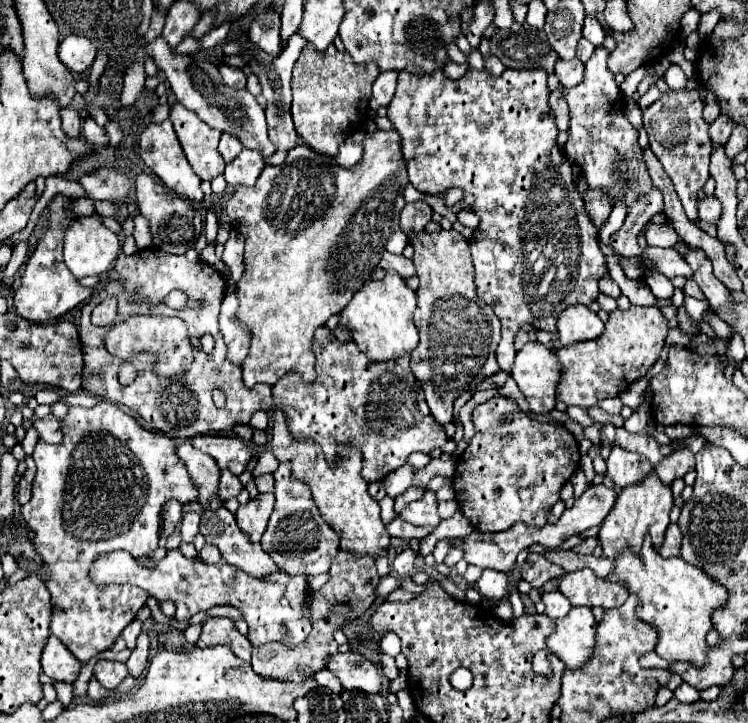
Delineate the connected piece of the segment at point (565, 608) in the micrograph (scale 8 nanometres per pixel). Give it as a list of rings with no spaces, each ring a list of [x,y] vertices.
[[[558,590],[556,592],[544,592],[542,594],[542,602],[546,604],[546,614],[552,620],[566,616],[570,612],[570,608],[572,608],[572,604],[568,602],[568,598],[564,598],[562,592],[558,592]]]

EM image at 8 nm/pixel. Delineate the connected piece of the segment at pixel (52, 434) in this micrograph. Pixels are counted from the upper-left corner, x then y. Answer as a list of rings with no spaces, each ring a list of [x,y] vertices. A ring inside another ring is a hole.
[[[46,416],[40,420],[34,420],[32,424],[38,432],[38,438],[44,442],[54,442],[58,444],[62,440],[62,432],[60,432],[60,420],[54,416]]]

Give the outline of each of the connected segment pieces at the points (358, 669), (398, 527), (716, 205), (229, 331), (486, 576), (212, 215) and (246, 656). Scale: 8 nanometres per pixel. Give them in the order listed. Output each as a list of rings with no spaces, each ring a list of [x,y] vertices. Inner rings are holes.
[[[358,652],[334,654],[328,658],[328,670],[332,670],[346,690],[362,690],[370,694],[384,694],[386,682],[382,670],[366,660]]]
[[[396,516],[390,524],[386,524],[386,530],[390,536],[404,538],[404,540],[410,540],[410,538],[422,540],[424,536],[428,536],[432,532],[432,528],[416,528],[410,522],[404,522],[404,518],[400,518],[400,516]]]
[[[706,196],[704,200],[698,202],[700,220],[704,220],[708,224],[716,224],[720,220],[720,214],[722,214],[722,206],[716,196]]]
[[[232,290],[226,294],[222,308],[220,308],[220,332],[228,346],[228,358],[234,364],[244,362],[248,348],[250,348],[250,340],[252,340],[252,332],[236,318],[238,306],[240,304],[236,300],[236,290]]]
[[[484,570],[476,582],[476,588],[484,598],[501,601],[509,593],[508,576],[500,574],[498,570]]]
[[[208,208],[206,210],[206,236],[208,236],[208,242],[214,242],[216,240],[216,230],[218,230],[218,218],[216,218],[216,212],[214,208]]]
[[[210,618],[204,626],[202,626],[202,634],[198,638],[198,648],[202,646],[218,646],[218,644],[226,644],[232,648],[232,652],[244,660],[250,662],[250,650],[252,644],[248,642],[246,636],[242,636],[234,622],[228,618]]]

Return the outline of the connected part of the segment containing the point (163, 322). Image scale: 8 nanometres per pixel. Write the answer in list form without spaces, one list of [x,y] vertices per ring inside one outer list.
[[[142,314],[142,316],[130,316],[120,326],[126,330],[124,338],[122,338],[122,332],[118,332],[120,330],[118,326],[112,326],[104,338],[110,354],[114,354],[122,360],[130,360],[132,356],[138,356],[138,354],[152,354],[154,356],[154,374],[158,378],[164,378],[164,380],[170,380],[170,378],[184,374],[184,370],[192,364],[194,348],[192,348],[192,342],[188,338],[186,322],[182,318],[150,316],[150,314],[144,316]]]

